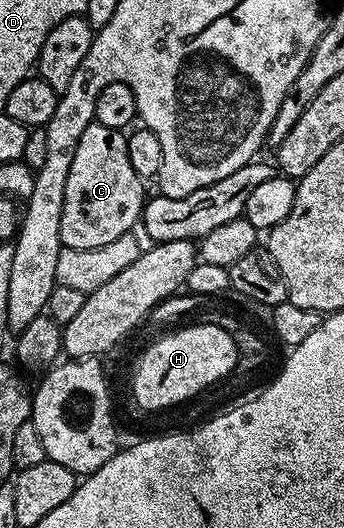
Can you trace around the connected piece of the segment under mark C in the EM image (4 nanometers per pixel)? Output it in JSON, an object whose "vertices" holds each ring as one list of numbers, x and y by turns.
{"vertices":[[96,120,82,129,71,172,67,172,67,196,63,196,63,224,59,224,61,244,67,250,94,250,130,233,141,220,147,201,146,183,131,168,127,137]]}

